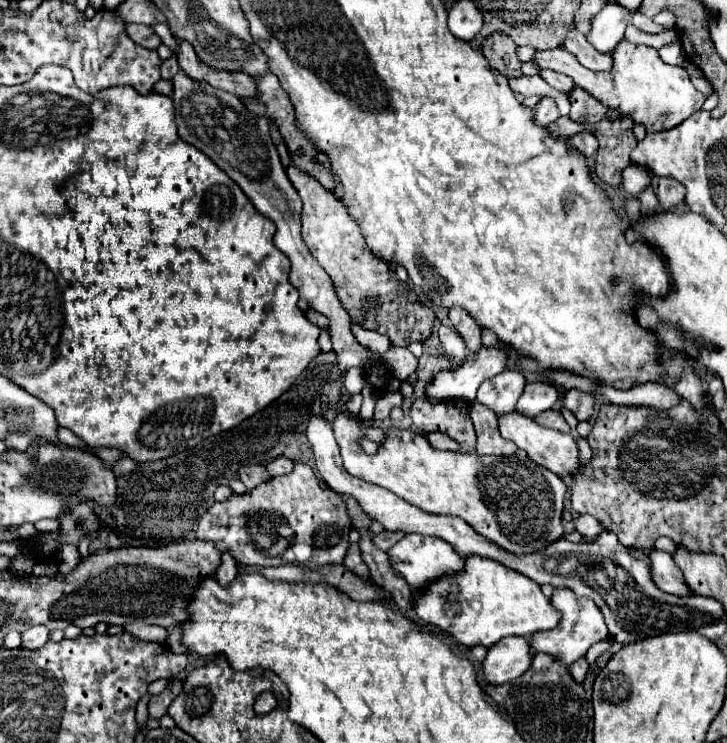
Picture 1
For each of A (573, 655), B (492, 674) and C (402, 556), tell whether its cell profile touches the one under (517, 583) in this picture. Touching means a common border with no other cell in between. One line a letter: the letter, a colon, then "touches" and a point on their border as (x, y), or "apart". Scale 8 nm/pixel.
A: touches (551, 628)
B: touches (507, 636)
C: touches (441, 576)

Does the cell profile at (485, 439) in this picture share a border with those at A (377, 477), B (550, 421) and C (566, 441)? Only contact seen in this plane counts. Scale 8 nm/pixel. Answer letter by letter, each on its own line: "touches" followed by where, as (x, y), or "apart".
A: touches (493, 455)
B: apart
C: touches (503, 436)

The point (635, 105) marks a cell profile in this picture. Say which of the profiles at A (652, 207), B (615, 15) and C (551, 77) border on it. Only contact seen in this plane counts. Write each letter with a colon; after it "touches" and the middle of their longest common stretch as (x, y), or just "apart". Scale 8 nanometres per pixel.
A: apart
B: touches (616, 45)
C: touches (562, 73)

